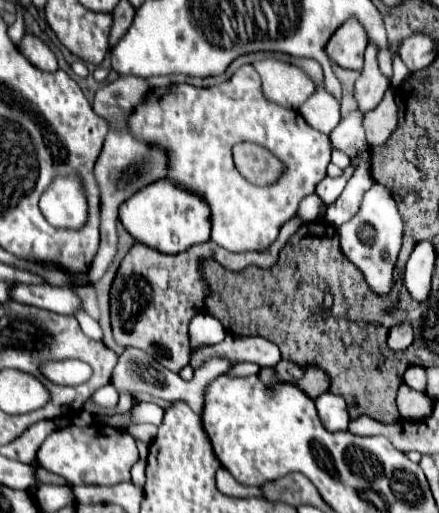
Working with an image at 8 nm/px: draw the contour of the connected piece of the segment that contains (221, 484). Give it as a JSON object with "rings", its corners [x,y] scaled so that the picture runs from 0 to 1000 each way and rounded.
{"rings":[[[503,910],[494,918],[494,953],[508,961],[508,965],[522,965],[522,969],[595,969],[595,953],[590,949],[558,949],[558,945],[544,945],[526,922]]]}

